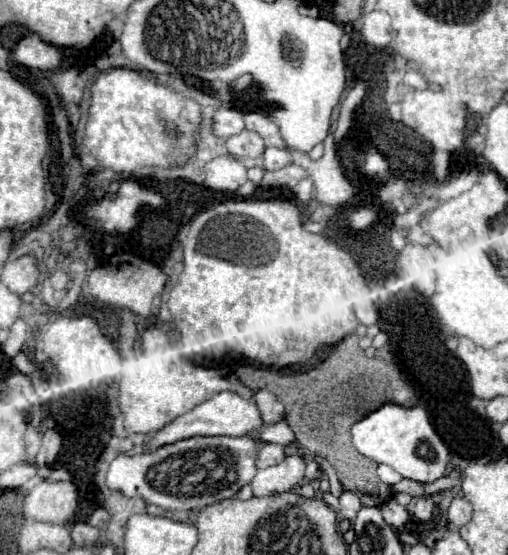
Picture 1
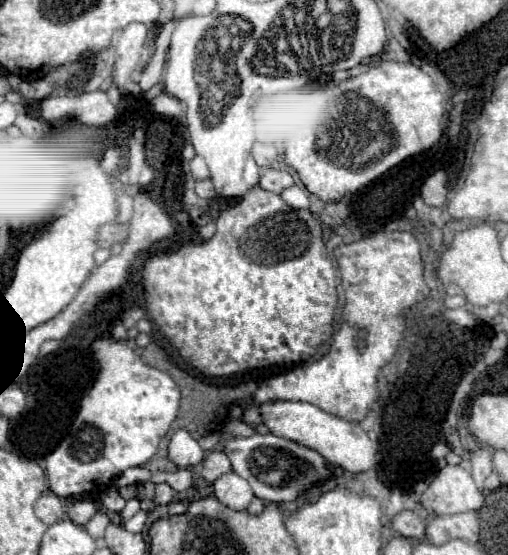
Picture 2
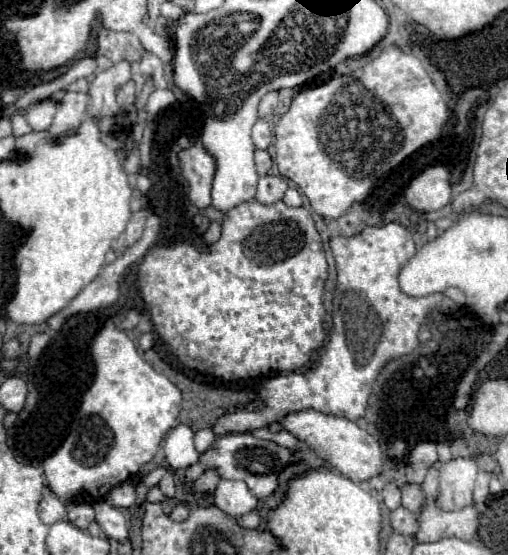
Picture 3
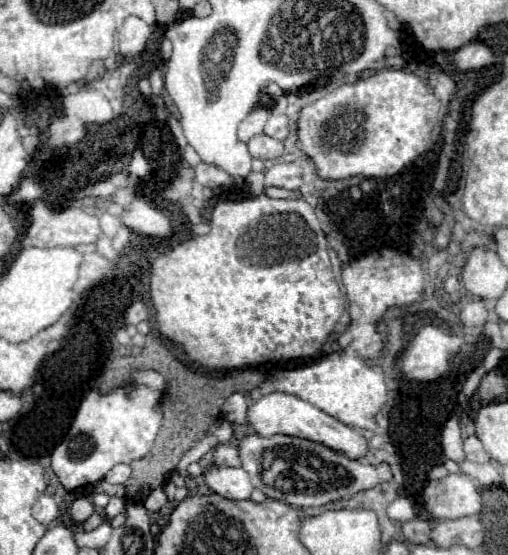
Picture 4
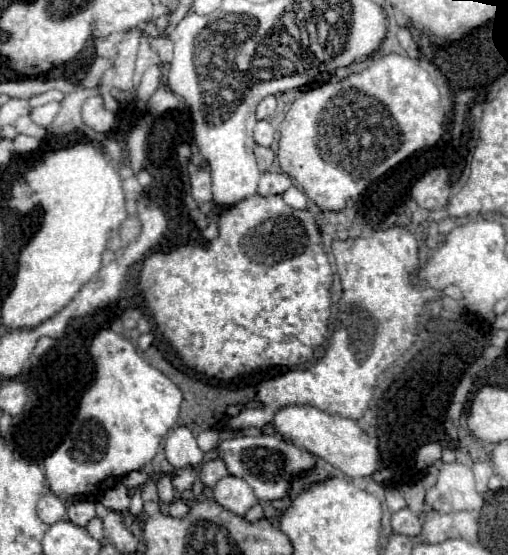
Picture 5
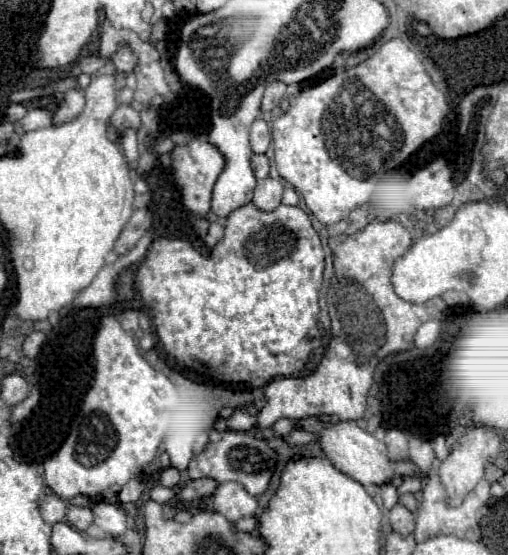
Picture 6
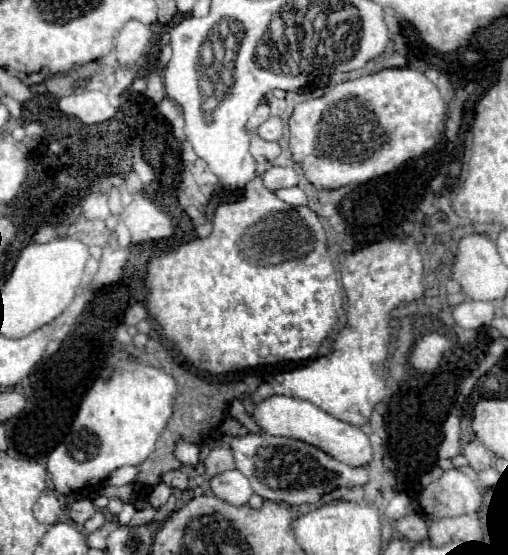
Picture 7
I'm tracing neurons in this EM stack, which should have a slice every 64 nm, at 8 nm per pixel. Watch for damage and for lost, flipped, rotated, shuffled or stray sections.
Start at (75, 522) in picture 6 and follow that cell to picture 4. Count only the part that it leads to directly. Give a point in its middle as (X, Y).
(81, 510)

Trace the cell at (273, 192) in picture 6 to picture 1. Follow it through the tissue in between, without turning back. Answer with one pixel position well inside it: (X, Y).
(225, 175)

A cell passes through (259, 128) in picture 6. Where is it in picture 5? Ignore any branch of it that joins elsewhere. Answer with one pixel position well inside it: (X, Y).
(264, 135)

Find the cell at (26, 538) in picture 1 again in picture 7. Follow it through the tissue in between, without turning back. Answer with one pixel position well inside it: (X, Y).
(468, 529)

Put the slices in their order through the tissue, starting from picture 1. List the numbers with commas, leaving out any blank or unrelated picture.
1, 4, 7, 2, 5, 3, 6

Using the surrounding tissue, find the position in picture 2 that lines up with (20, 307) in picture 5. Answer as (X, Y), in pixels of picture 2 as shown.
(20, 307)

